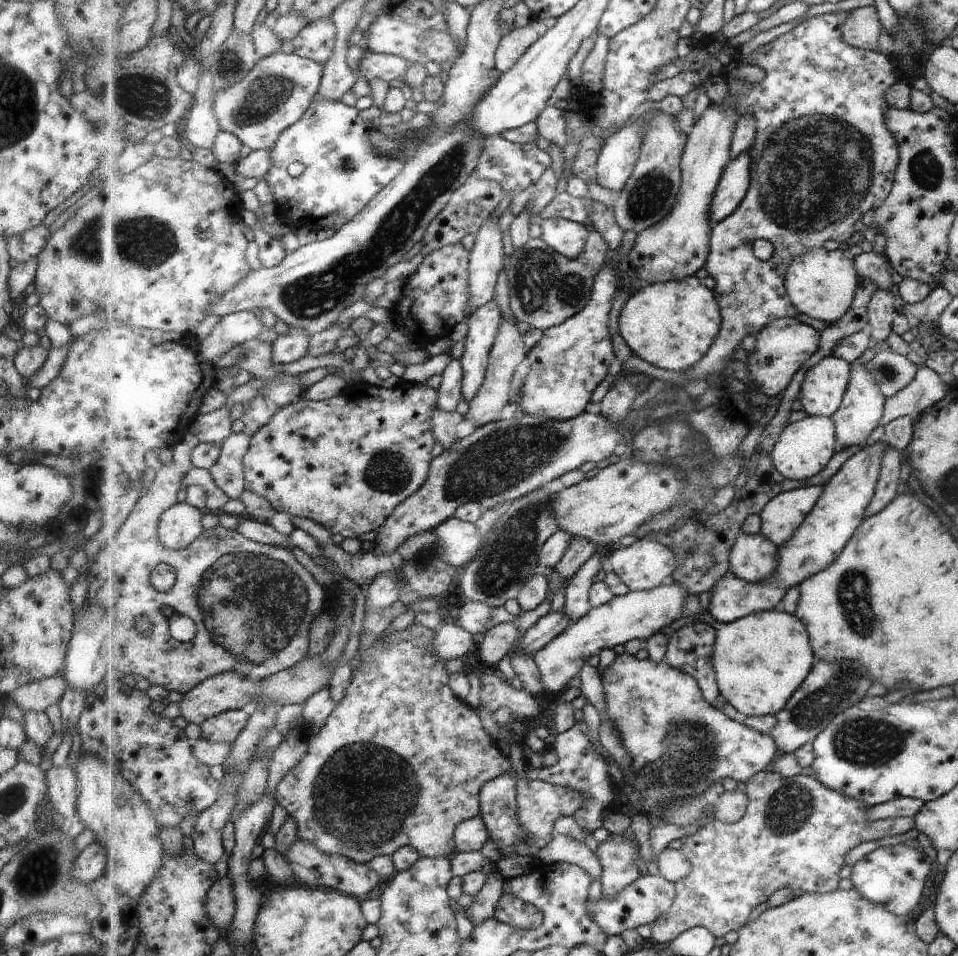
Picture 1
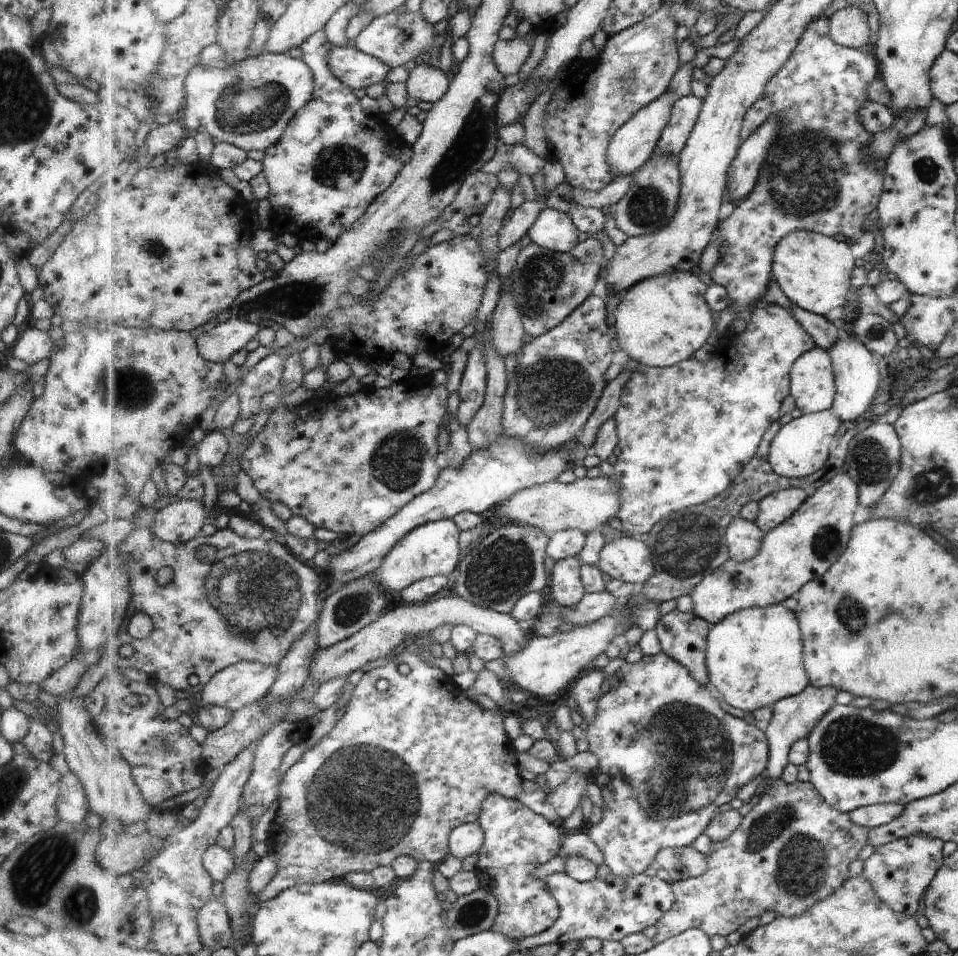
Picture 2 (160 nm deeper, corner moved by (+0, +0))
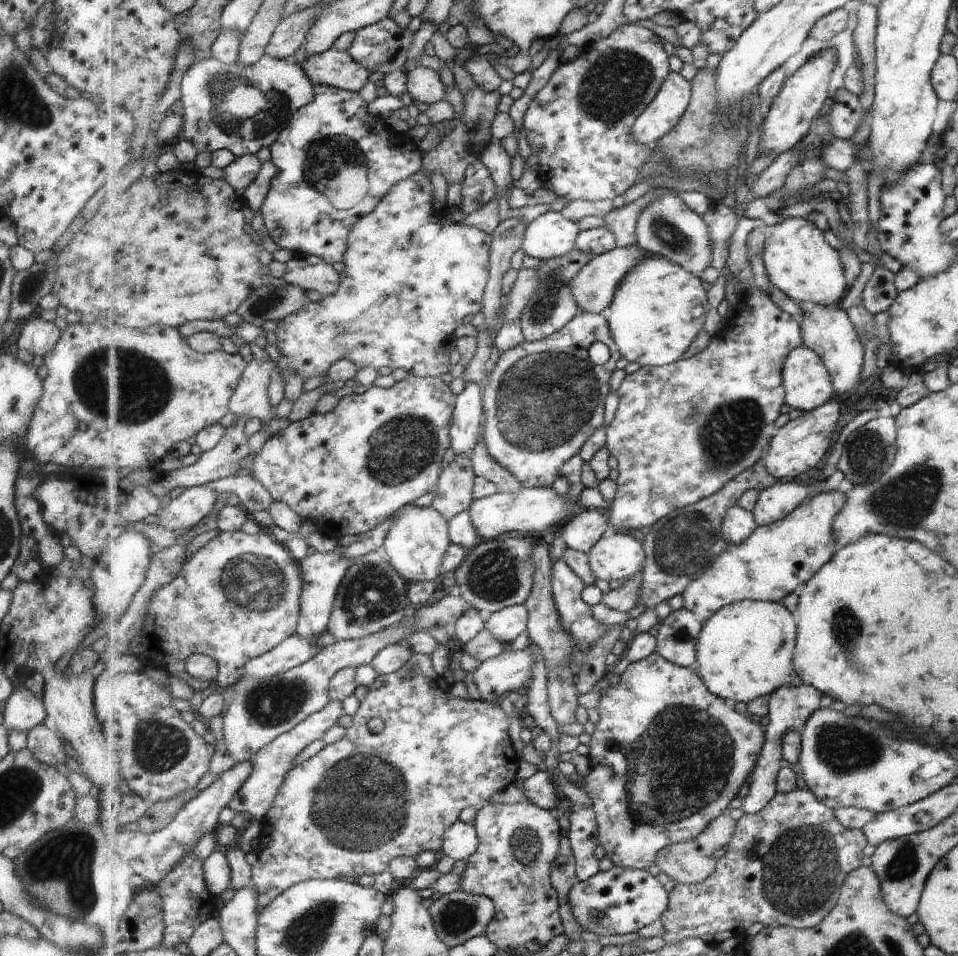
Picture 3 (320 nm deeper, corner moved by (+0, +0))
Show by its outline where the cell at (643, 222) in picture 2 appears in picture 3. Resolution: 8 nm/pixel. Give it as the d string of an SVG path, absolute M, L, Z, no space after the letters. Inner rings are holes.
M666 190L665 194L653 200L639 216L636 226L638 244L642 249L656 256L665 257L690 273L701 276L712 266L714 238L708 222L696 214L679 198L675 190Z

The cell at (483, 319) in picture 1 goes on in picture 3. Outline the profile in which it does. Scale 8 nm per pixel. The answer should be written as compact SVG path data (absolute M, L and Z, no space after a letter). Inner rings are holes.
M466 383L465 390L458 395L456 409L454 410L452 428L450 429L450 437L452 442L451 448L452 452L457 457L469 457L471 459L476 446L480 444L482 427L486 422L482 390L483 388L480 384Z

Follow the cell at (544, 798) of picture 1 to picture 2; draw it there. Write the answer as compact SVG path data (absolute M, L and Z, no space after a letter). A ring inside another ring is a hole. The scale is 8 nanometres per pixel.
M430 634L419 635L409 646L403 649L395 662L371 669L363 674L352 692L343 718L337 721L335 728L323 740L320 740L304 754L301 761L291 766L283 775L278 800L279 809L269 829L269 840L274 845L271 854L276 855L278 869L273 880L256 896L259 904L275 898L284 890L300 883L343 880L343 877L349 873L372 873L377 867L390 865L401 855L409 855L419 862L429 861L437 864L439 861L445 860L450 854L450 834L453 829L465 823L477 823L485 799L490 794L498 794L508 799L516 799L519 796L524 780L519 775L518 751L511 745L512 740L505 732L505 726L503 726L503 722L505 722L504 712L497 706L482 707L469 699L451 675L421 658L421 648L428 649L436 658L443 654L441 645L438 645Z

